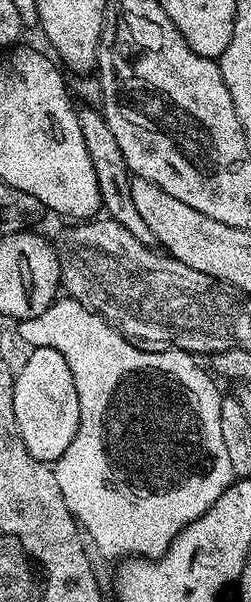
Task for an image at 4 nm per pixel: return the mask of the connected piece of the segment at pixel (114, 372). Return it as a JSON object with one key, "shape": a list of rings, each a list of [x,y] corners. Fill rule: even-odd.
{"shape":[[[58,298],[43,314],[20,321],[16,330],[32,348],[59,350],[59,354],[67,358],[67,366],[71,366],[75,378],[75,394],[79,394],[81,411],[79,430],[75,430],[71,446],[67,446],[52,465],[67,510],[71,510],[91,544],[93,539],[92,547],[97,547],[105,556],[162,556],[188,524],[211,510],[215,498],[235,479],[223,434],[219,431],[223,392],[217,389],[218,381],[197,365],[196,355],[176,350],[144,352],[141,349],[144,347],[126,338],[77,300]]]}

